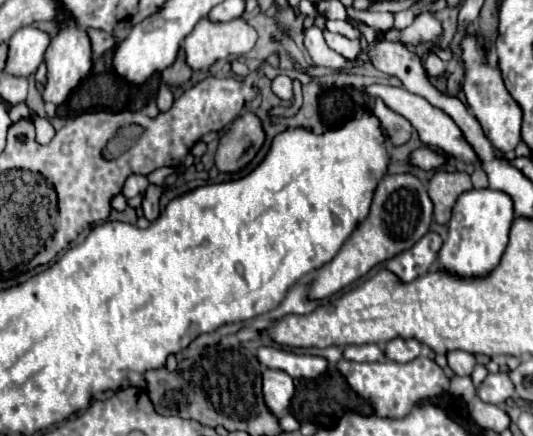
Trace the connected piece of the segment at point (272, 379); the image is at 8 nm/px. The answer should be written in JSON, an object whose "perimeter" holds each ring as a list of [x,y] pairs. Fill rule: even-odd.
{"perimeter":[[[266,370],[262,374],[262,378],[264,378],[262,392],[264,392],[266,406],[276,416],[282,416],[284,410],[290,406],[290,398],[294,396],[292,378],[286,372],[282,372],[282,370]]]}

